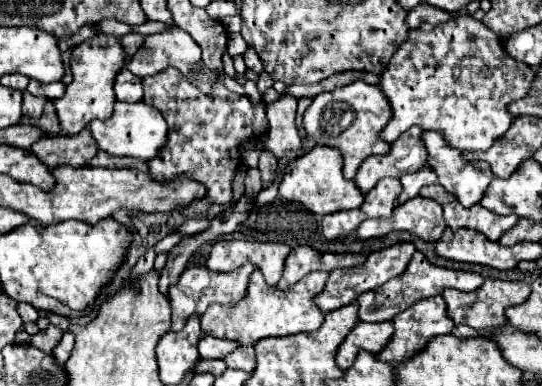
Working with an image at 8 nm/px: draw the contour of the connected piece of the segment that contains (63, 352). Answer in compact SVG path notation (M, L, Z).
M65 332L63 338L61 338L61 342L53 350L53 356L55 356L55 360L57 360L59 366L63 366L67 362L67 358L71 354L71 348L73 348L73 332Z

